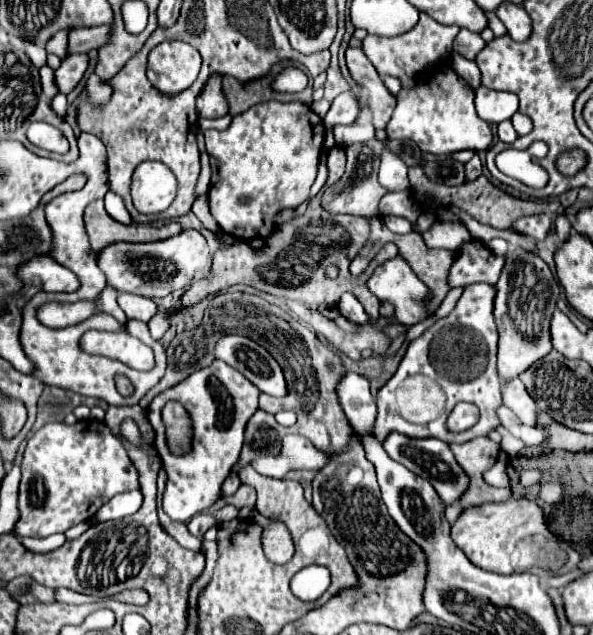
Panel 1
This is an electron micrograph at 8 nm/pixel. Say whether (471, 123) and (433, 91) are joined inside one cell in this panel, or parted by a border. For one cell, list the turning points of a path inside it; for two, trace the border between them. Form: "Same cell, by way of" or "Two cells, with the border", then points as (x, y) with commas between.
Same cell, by way of (448, 114)

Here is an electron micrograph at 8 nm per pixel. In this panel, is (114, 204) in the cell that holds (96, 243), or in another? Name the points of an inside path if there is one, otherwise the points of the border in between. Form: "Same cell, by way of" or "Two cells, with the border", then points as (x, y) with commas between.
Two cells, with the border (104, 199), (104, 205), (107, 209), (107, 212), (115, 220), (117, 220), (117, 222), (126, 225)

